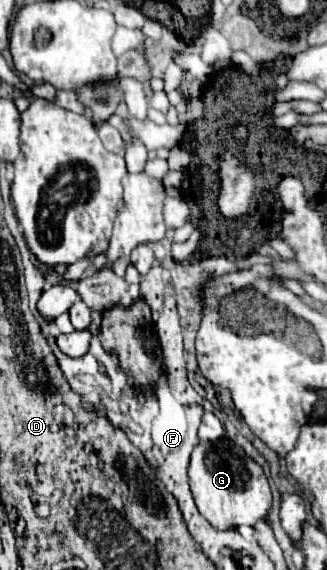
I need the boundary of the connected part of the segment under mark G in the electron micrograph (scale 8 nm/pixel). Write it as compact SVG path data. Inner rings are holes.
M221 439L221 449L217 449L215 443L199 443L195 447L191 455L191 465L189 465L189 483L191 483L191 493L195 497L199 513L219 531L235 529L239 525L255 527L259 521L265 521L271 511L273 497L271 497L271 489L263 469L231 439Z

